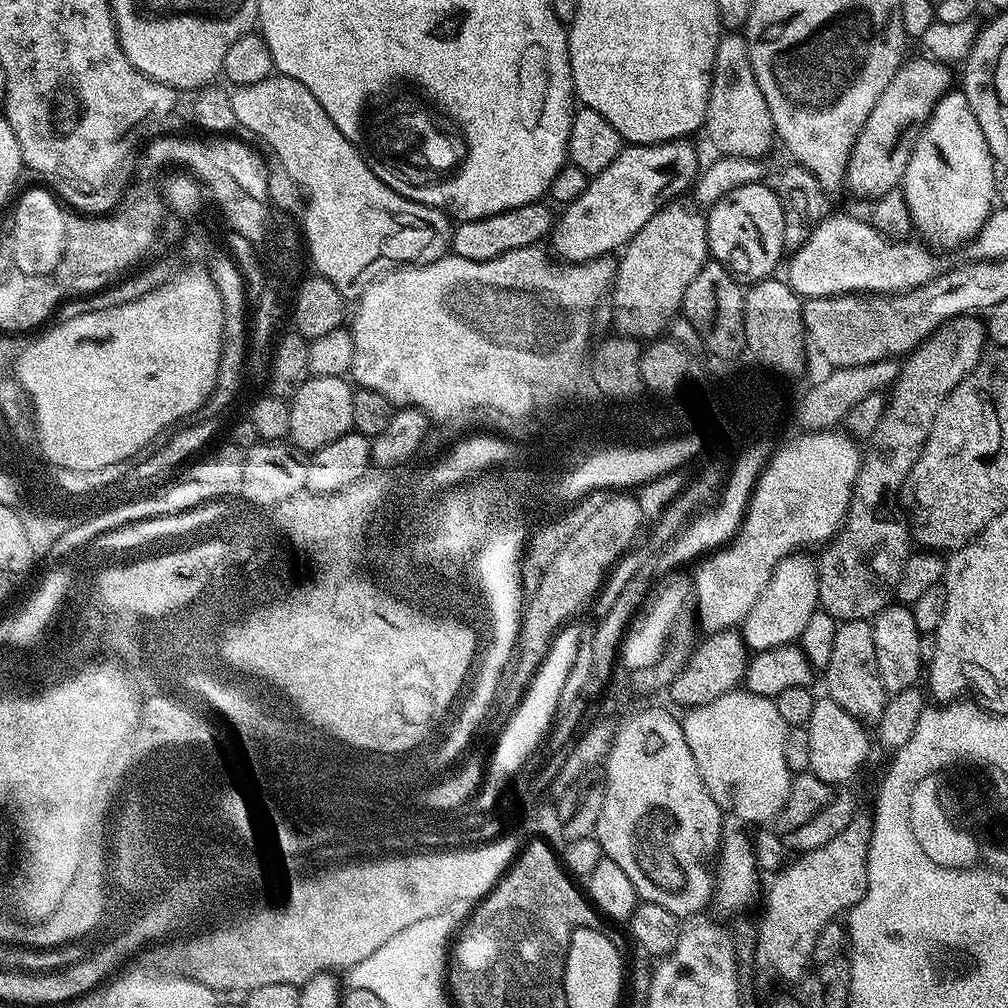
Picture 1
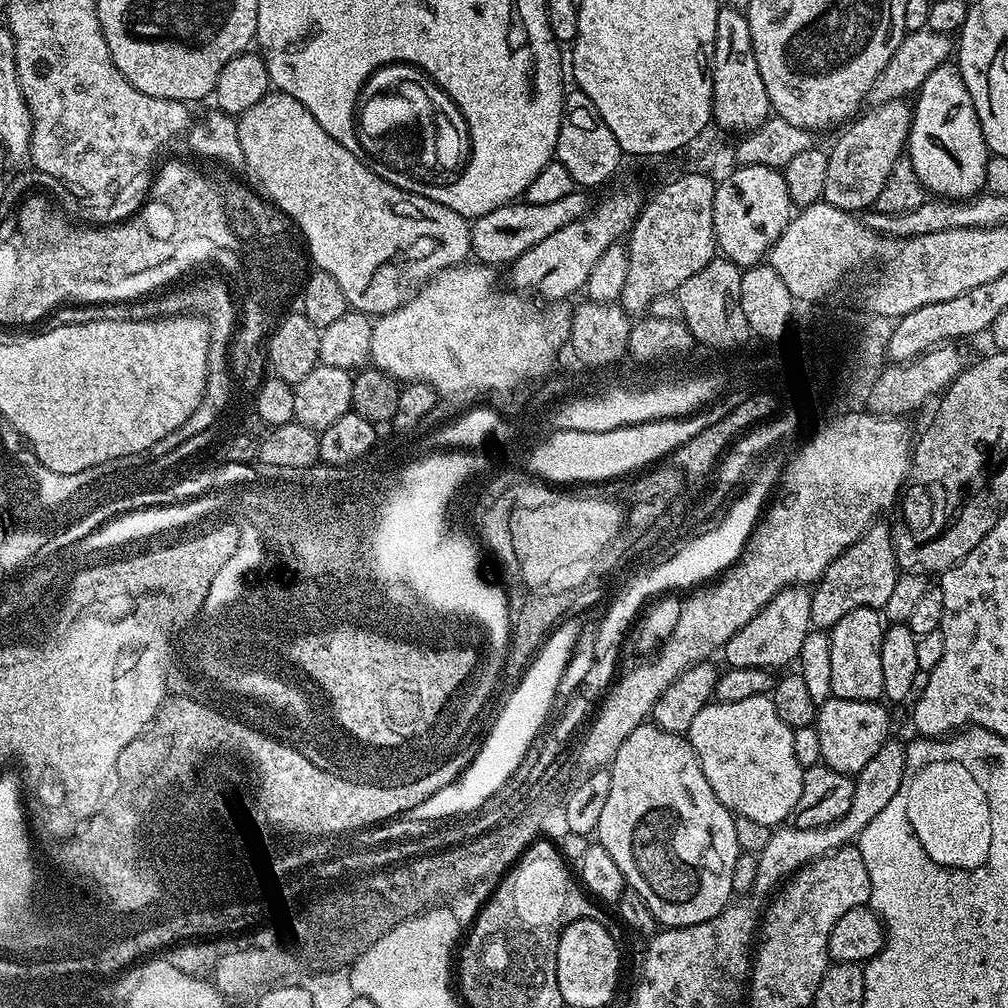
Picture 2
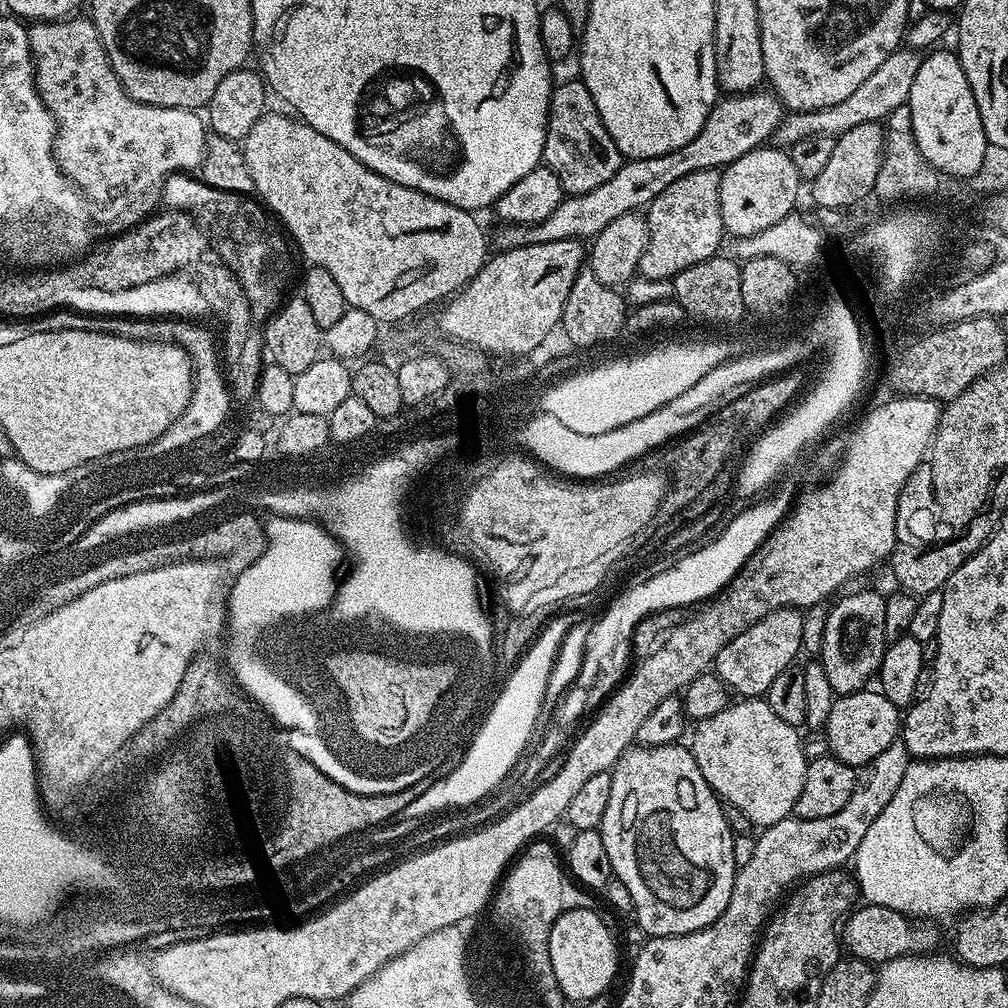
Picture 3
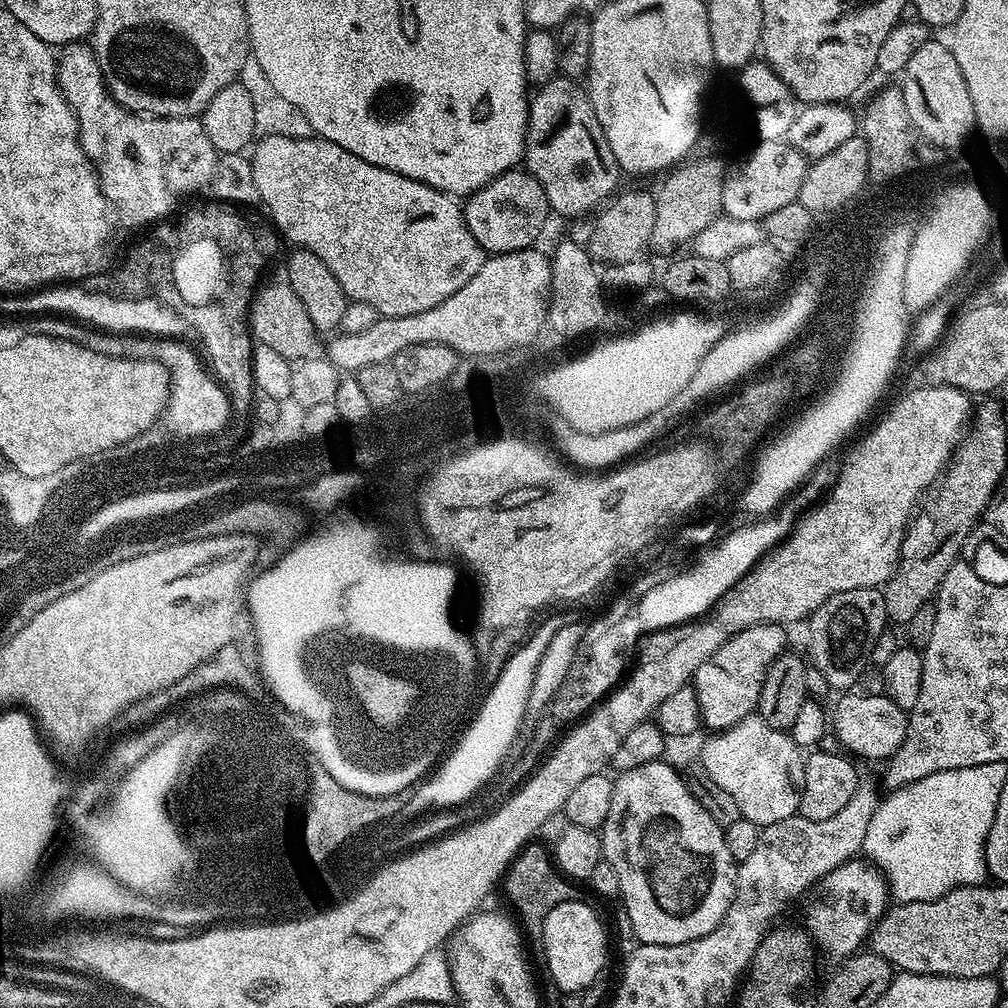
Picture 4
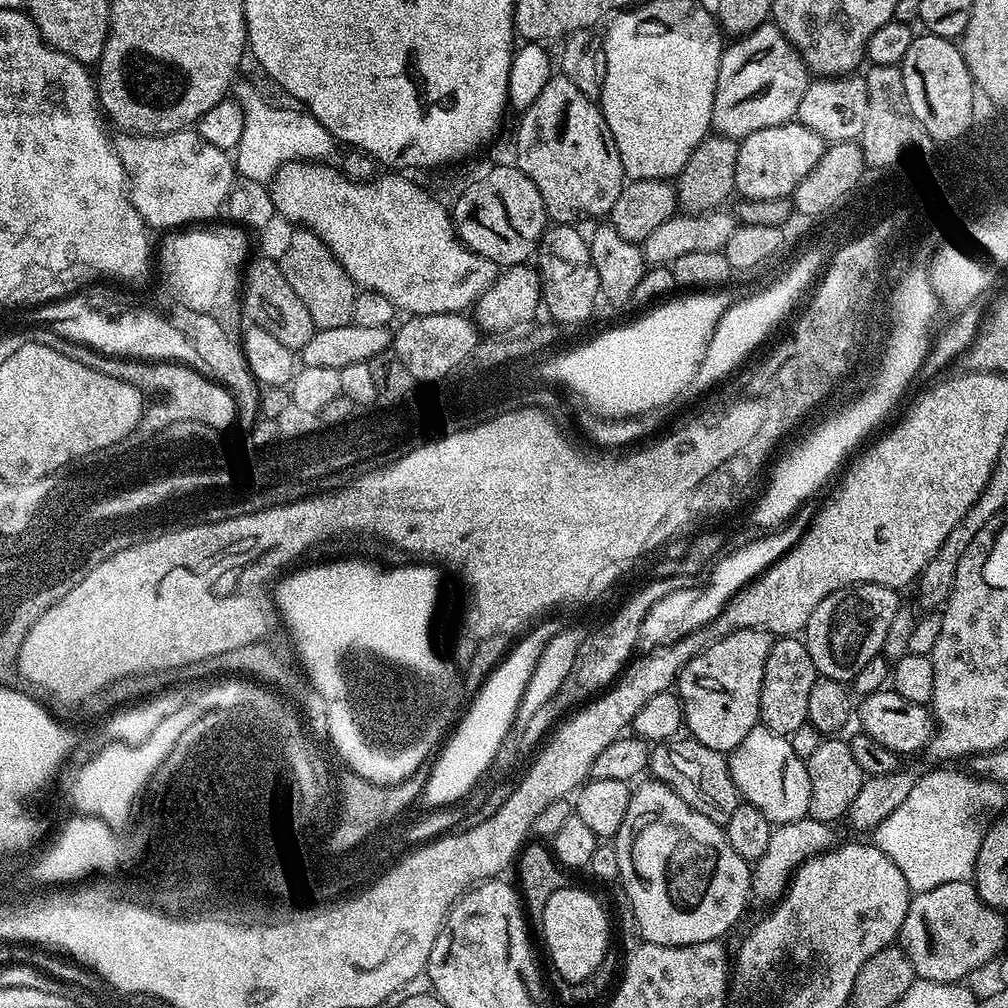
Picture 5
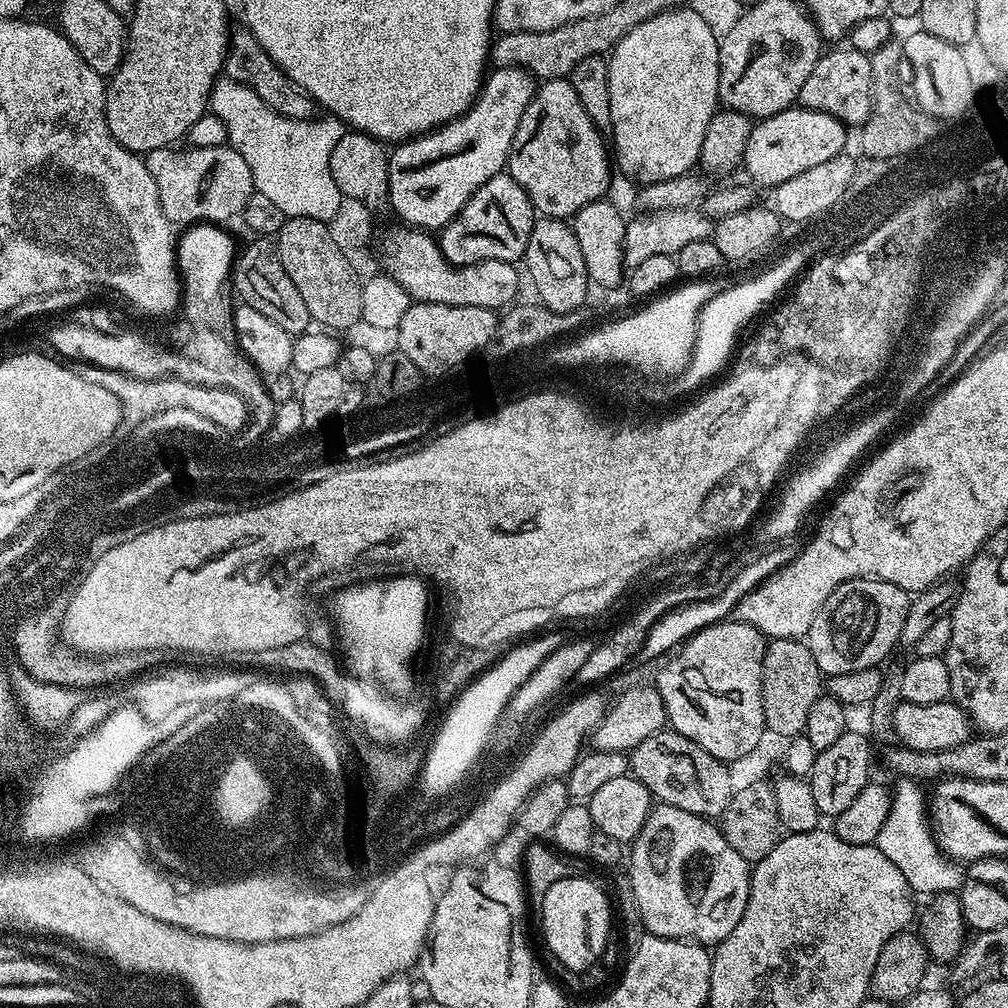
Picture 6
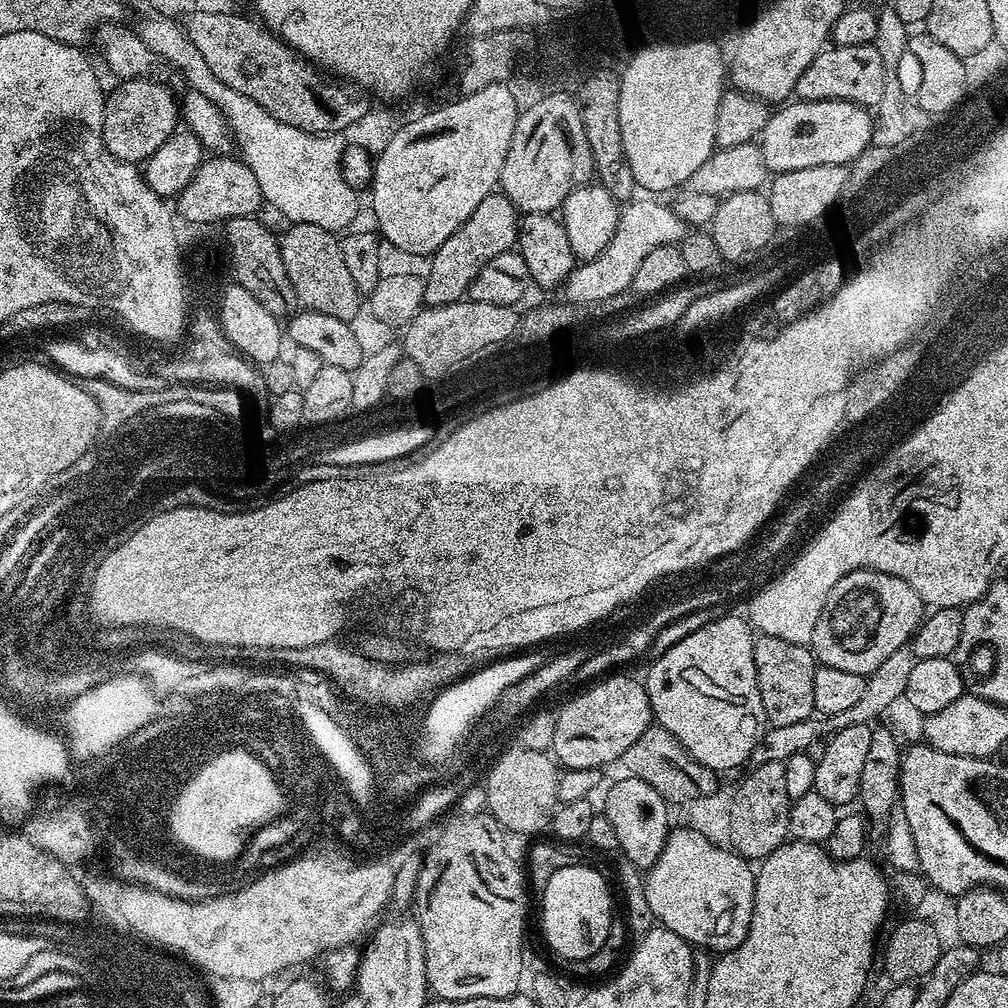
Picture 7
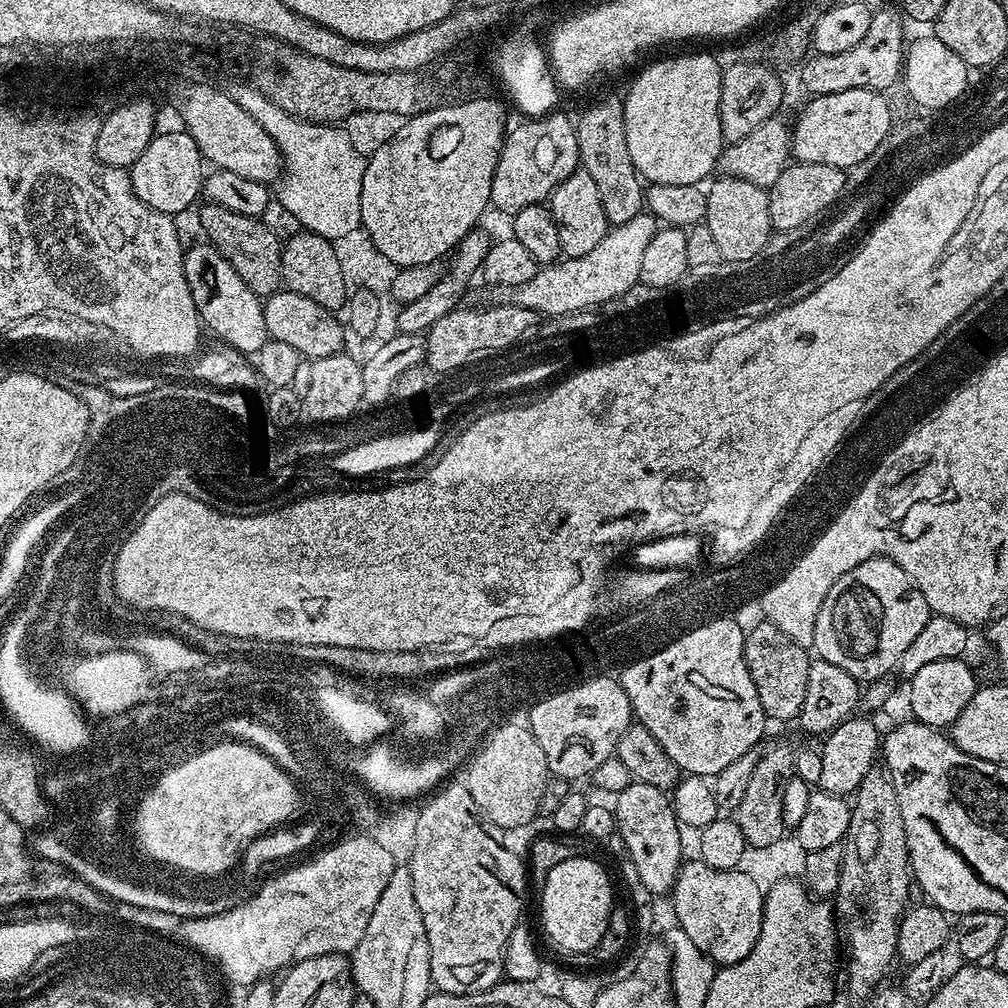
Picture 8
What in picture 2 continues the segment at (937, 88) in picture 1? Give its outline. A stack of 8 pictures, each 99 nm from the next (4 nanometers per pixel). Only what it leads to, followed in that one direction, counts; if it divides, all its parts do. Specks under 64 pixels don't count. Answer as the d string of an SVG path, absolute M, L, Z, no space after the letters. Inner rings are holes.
M907 99L891 100L869 107L869 112L861 111L847 125L849 128L828 152L823 203L853 214L863 213L875 205L895 164L905 155L912 129L912 109L913 105Z

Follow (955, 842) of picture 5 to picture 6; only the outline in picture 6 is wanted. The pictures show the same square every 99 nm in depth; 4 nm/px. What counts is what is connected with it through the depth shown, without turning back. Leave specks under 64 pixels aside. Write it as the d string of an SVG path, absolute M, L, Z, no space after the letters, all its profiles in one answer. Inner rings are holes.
M897 779L892 792L890 814L886 818L886 826L876 839L876 847L886 854L886 858L894 862L898 870L905 875L907 884L915 893L930 894L930 896L948 894L957 891L964 881L963 869L951 861L940 851L934 829L930 823L930 808L926 803L926 792L919 783L907 779Z

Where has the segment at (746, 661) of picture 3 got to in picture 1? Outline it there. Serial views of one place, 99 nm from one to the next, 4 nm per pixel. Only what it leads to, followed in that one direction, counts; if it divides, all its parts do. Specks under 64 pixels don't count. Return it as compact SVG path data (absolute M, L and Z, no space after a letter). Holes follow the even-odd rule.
M799 551L783 560L770 578L766 590L762 590L758 602L754 602L750 614L746 614L744 623L739 625L738 631L744 638L744 644L753 653L796 644L802 630L806 630L806 626L810 623L810 614L818 611L820 570L817 561L811 560L808 556L811 555Z

